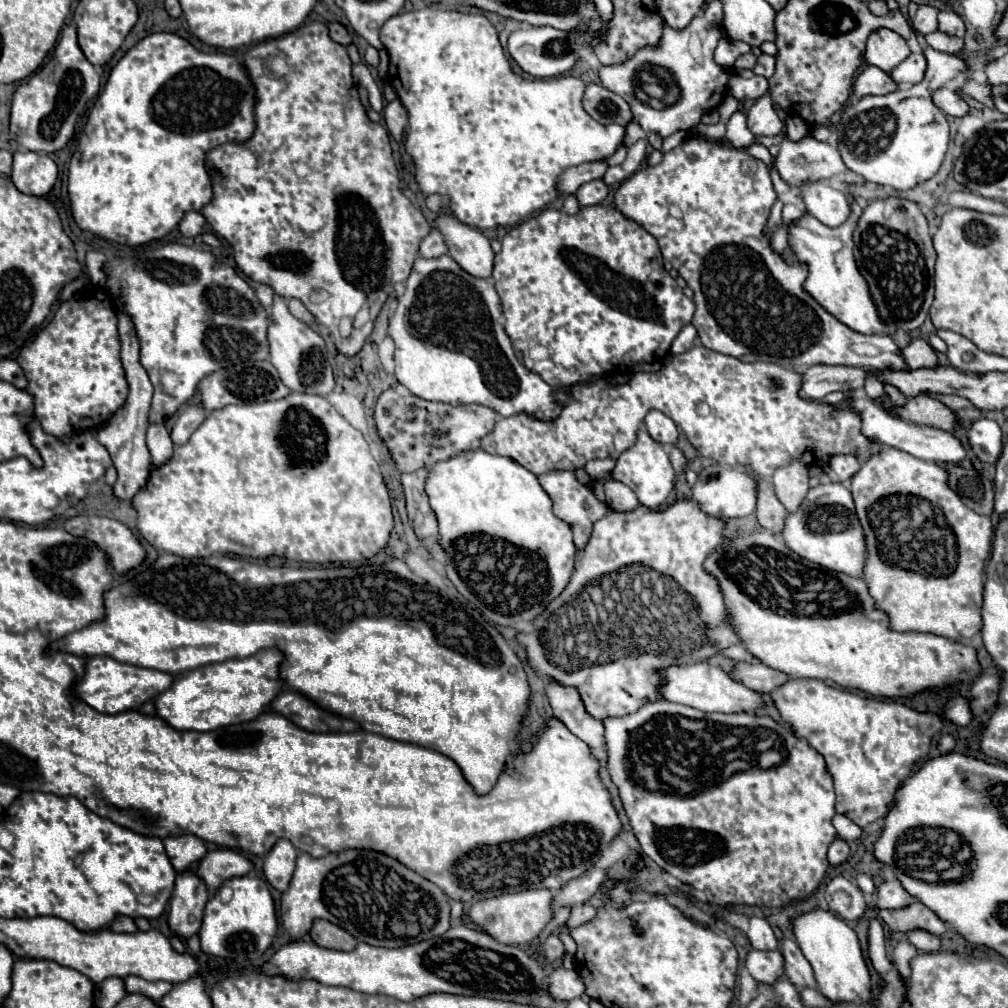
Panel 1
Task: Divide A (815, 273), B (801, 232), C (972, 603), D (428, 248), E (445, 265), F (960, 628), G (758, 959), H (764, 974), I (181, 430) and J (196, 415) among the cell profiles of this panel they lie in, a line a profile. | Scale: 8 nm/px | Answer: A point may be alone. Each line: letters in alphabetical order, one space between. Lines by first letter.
A B
C F
D
E
G H
I J

